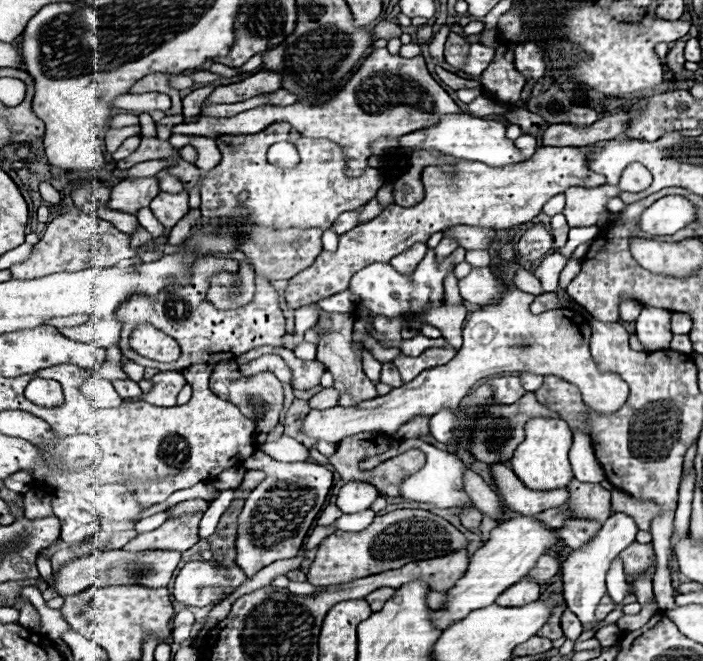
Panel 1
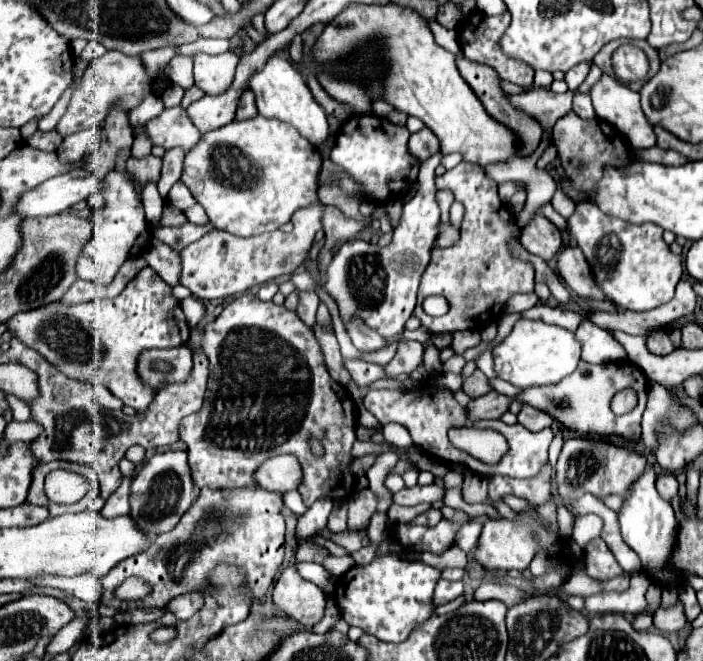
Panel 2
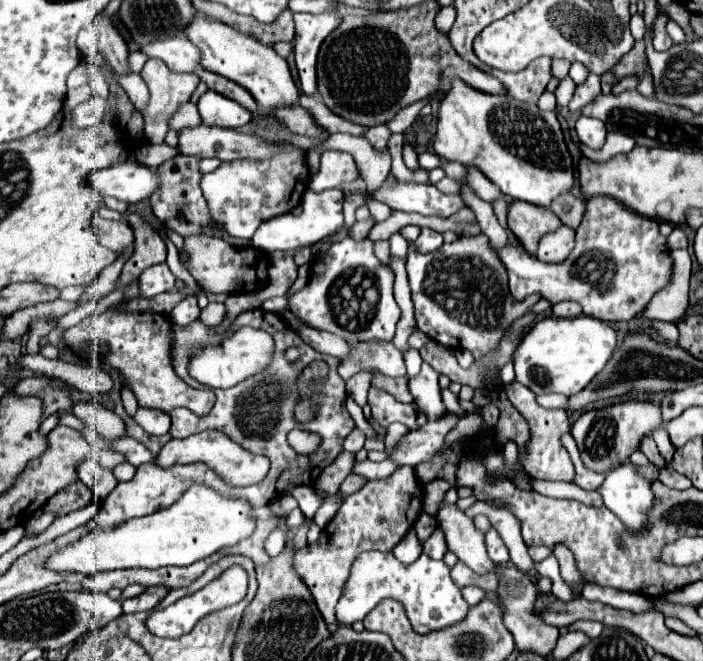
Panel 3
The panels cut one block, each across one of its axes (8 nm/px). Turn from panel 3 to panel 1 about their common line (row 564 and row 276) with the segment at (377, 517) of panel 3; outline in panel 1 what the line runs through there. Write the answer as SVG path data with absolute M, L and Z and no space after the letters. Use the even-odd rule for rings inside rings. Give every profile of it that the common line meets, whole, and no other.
M542 146L536 154L520 164L508 168L492 168L488 164L476 164L472 160L456 160L446 156L440 166L454 164L454 178L448 180L446 172L440 166L428 166L422 170L424 182L424 200L416 206L402 208L392 204L374 220L358 224L350 232L340 236L340 244L336 252L324 250L312 266L304 272L296 274L288 280L284 298L290 310L296 310L304 304L318 302L322 298L334 296L338 292L348 290L352 274L372 262L390 262L400 252L408 250L416 242L426 242L434 232L448 230L450 226L468 224L468 226L484 226L494 230L514 228L524 222L530 222L534 216L542 212L542 206L556 194L562 194L570 186L594 188L606 184L602 174L596 174L588 168L588 152L576 146L552 148Z

